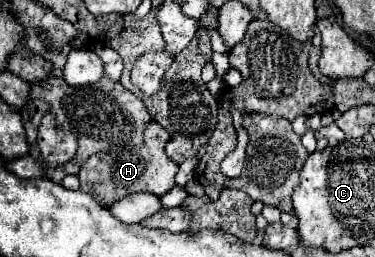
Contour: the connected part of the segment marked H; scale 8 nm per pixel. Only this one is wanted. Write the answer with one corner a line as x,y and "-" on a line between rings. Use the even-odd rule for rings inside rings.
151,121
145,131
145,145
133,151
113,151
113,153
97,153
93,155
79,171
81,191
87,191
101,205
111,205
115,199
127,193
147,191
157,197
165,195
175,187
175,175
179,165
165,155
165,143
169,141
169,133
157,123

